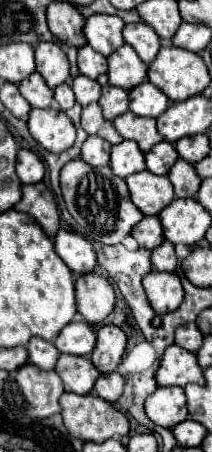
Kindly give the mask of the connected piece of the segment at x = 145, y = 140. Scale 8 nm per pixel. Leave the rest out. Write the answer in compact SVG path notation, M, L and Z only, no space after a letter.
M133 112L121 114L119 118L113 120L117 132L127 138L127 140L135 140L141 148L141 152L149 152L151 146L155 146L157 142L161 142L161 134L157 132L157 124L155 118L141 118L135 116Z

